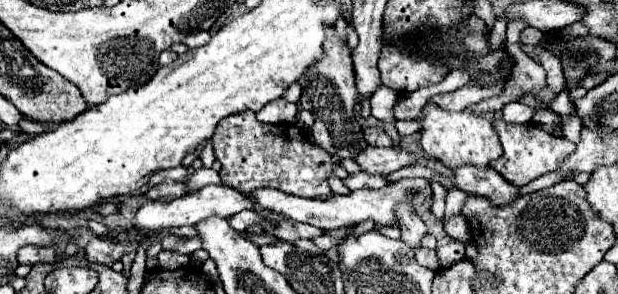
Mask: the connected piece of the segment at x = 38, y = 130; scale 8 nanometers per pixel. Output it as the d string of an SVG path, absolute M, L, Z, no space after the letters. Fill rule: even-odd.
M22 118L18 126L20 126L20 130L22 130L22 132L26 132L26 134L30 134L30 136L40 136L40 134L44 134L44 132L48 132L48 130L50 130L50 128L48 128L48 124L34 122L34 120L28 120L28 118Z

